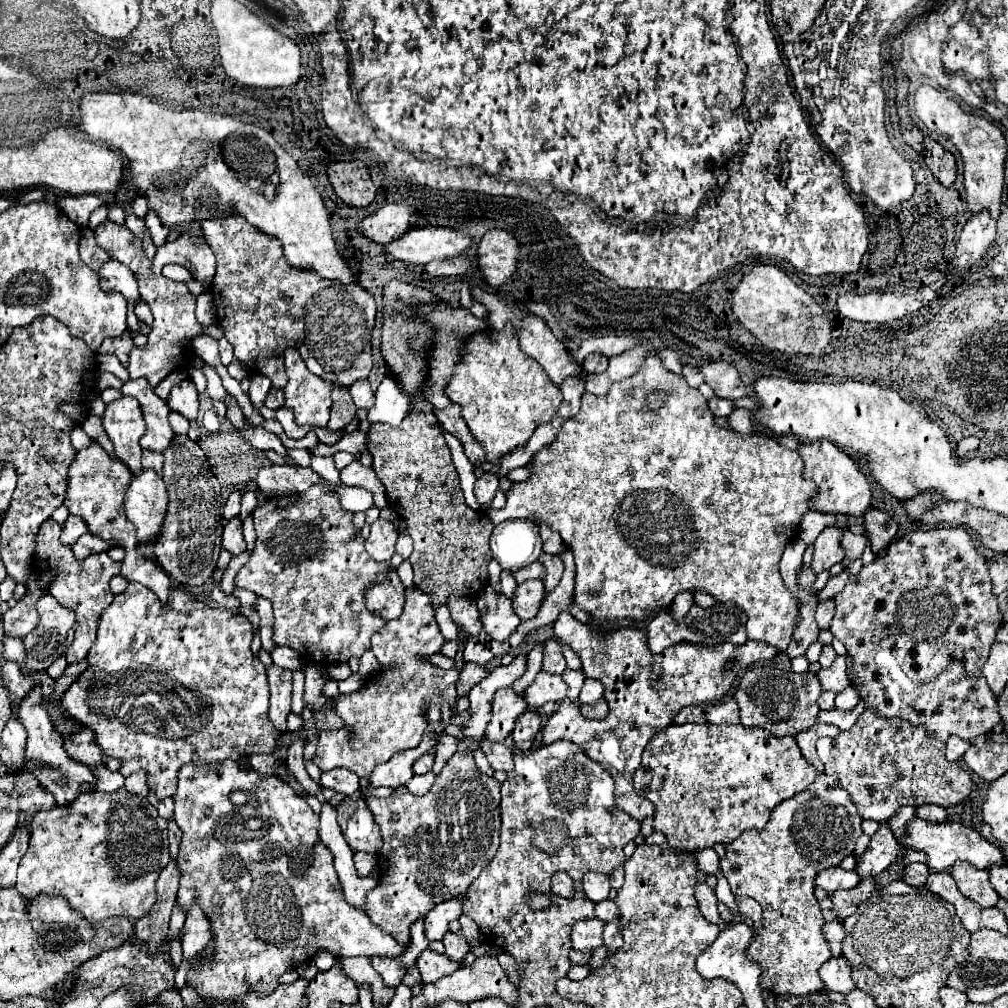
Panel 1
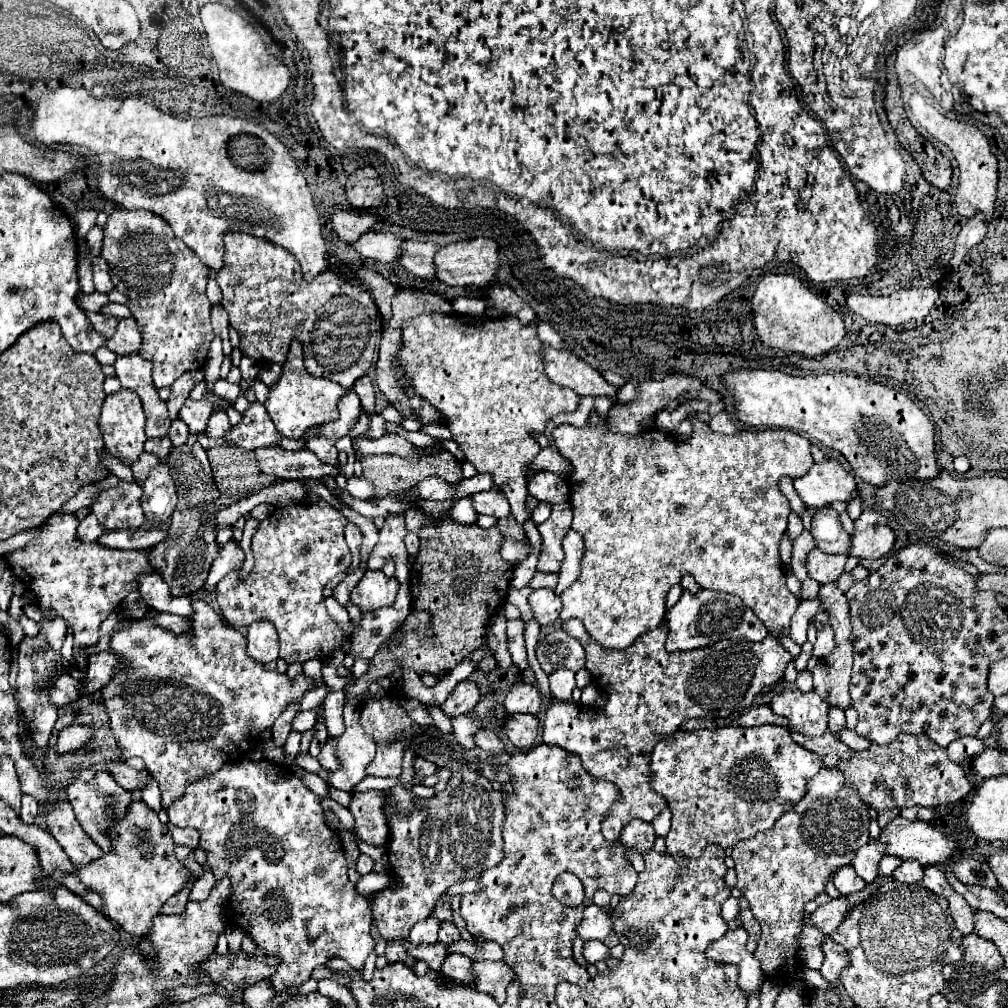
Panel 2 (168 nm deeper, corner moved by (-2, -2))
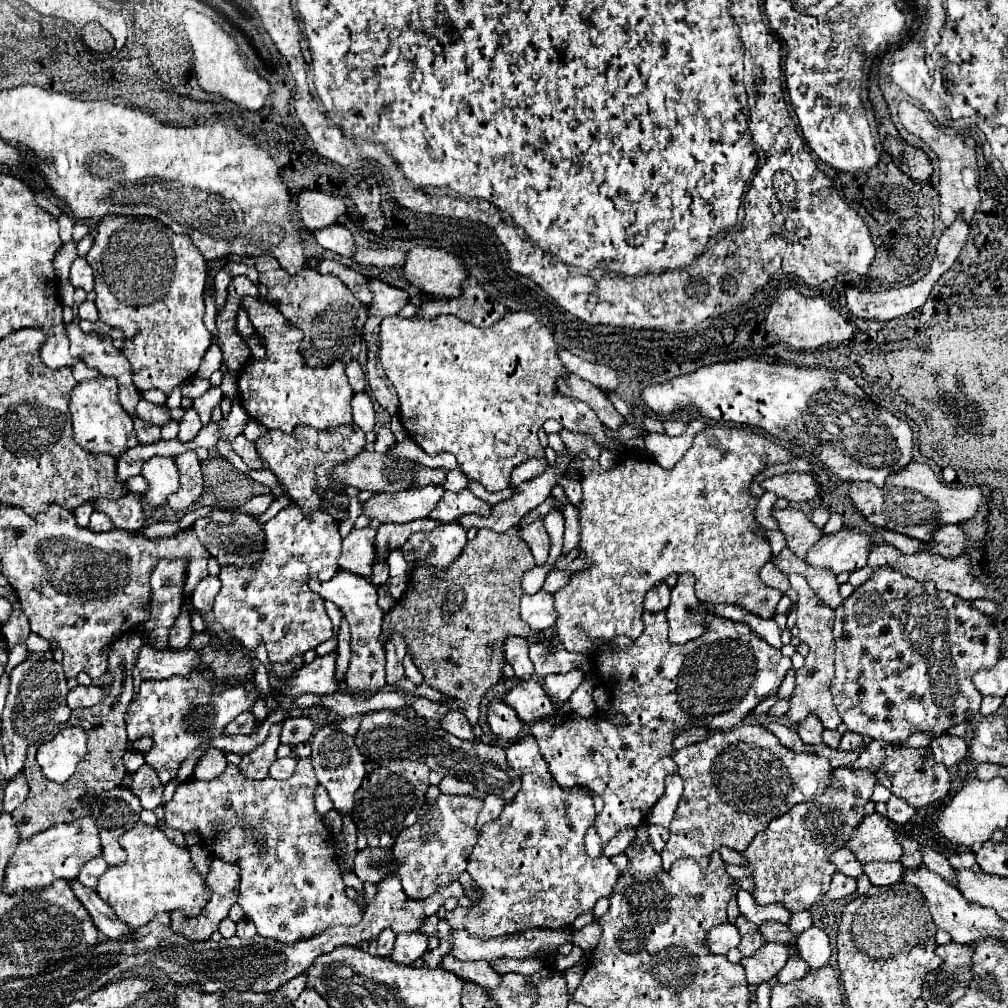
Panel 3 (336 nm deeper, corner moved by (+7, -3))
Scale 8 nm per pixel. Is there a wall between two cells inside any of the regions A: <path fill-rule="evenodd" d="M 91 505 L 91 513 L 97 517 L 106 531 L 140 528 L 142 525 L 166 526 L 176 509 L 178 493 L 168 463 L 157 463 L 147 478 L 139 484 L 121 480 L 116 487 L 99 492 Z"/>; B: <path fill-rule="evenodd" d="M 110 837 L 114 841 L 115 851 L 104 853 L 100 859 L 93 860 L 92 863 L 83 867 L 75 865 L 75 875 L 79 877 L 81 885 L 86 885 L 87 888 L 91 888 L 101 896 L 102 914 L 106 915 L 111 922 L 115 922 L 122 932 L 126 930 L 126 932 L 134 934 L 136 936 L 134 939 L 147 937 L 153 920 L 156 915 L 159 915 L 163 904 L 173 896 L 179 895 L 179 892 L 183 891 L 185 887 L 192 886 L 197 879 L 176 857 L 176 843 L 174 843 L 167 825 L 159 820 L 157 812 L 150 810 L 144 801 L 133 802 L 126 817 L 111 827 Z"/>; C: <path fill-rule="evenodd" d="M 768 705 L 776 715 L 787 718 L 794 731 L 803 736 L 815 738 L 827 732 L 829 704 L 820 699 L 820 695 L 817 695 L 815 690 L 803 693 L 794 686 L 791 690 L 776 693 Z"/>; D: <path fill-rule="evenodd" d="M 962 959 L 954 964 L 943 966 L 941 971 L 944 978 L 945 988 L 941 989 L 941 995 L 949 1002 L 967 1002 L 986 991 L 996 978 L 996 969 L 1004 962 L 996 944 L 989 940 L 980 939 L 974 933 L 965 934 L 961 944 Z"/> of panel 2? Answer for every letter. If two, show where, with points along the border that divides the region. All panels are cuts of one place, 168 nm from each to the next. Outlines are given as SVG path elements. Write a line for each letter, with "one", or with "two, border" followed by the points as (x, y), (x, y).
A: two, border (140, 484), (142, 488), (140, 505), (147, 524)
B: one
C: one
D: one

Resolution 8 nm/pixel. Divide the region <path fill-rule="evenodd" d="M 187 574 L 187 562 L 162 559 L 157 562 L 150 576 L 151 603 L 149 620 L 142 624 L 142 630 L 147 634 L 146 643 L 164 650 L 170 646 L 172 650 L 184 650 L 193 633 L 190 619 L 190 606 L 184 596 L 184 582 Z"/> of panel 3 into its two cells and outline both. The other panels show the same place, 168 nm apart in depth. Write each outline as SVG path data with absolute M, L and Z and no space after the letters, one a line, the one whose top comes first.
M181 558L178 560L162 559L157 562L150 576L151 603L149 620L142 624L142 630L147 634L146 643L164 650L168 646L168 633L180 615L182 605L186 603L184 596L184 582L187 574L187 562Z
M186 602L182 605L180 615L177 616L175 624L171 626L171 631L168 633L168 646L172 647L172 650L184 650L192 633L190 606Z

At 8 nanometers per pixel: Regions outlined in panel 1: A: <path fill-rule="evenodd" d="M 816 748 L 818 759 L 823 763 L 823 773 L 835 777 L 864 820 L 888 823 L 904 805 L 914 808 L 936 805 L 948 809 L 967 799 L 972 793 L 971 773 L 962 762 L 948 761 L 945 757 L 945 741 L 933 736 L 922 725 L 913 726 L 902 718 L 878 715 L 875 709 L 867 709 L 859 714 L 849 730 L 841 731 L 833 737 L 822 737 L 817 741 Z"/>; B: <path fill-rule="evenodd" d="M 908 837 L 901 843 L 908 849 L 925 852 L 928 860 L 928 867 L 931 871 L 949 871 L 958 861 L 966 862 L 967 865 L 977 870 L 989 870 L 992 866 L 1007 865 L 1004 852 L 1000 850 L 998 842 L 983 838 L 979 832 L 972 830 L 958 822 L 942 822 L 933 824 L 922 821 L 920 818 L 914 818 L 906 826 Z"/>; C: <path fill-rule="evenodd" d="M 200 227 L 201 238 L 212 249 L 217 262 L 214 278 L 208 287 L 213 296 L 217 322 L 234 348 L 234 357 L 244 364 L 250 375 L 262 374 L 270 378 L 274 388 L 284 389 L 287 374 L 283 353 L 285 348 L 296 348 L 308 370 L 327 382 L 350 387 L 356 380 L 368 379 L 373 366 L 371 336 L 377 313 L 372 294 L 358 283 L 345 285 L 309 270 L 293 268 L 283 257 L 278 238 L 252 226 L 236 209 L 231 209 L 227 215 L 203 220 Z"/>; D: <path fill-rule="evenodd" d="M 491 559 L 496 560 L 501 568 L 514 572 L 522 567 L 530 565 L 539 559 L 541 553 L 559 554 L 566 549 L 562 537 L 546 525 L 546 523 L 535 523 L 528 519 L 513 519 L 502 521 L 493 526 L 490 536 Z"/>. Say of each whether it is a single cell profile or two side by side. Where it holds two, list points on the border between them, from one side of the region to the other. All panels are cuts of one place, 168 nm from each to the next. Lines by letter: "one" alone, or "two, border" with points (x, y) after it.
A: one
B: one
C: one
D: two, border (537, 523), (540, 538), (543, 552)

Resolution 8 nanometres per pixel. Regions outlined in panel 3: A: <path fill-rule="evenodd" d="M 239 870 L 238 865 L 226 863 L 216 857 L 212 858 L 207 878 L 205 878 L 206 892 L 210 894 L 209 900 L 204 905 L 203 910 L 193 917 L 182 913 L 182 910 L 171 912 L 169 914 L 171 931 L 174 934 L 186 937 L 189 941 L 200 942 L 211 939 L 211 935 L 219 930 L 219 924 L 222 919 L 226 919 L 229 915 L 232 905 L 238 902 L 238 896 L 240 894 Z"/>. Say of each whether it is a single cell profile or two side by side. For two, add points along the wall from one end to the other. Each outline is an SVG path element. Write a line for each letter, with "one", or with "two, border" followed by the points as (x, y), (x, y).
A: one

